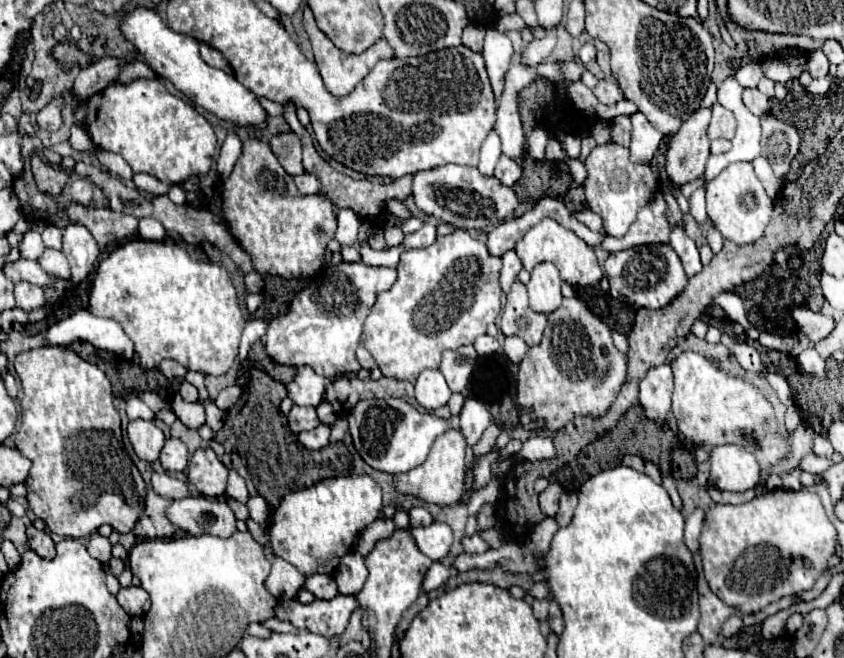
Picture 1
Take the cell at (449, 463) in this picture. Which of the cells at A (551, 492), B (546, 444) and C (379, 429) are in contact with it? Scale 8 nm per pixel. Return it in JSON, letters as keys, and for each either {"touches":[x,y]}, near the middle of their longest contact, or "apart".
{"A":"apart","B":"apart","C":{"touches":[427,454]}}

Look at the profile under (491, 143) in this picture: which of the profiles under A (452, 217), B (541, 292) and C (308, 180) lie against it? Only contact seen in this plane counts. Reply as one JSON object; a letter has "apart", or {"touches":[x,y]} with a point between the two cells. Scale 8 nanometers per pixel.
{"A":{"touches":[483,174]},"B":"apart","C":"apart"}

